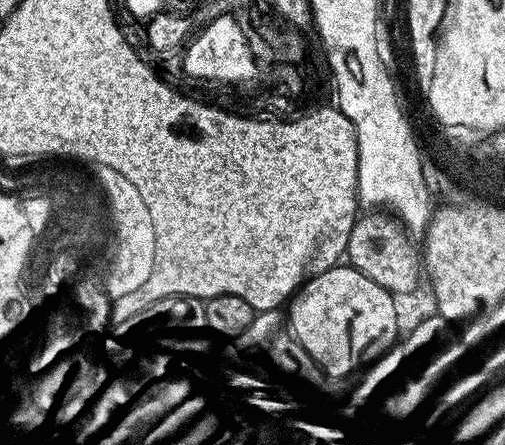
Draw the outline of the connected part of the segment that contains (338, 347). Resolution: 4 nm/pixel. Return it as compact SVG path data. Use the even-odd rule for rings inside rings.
M341 269L316 283L311 283L292 303L290 318L292 329L308 356L319 367L326 368L333 379L347 381L370 373L370 369L386 361L386 357L390 357L392 352L397 350L399 343L396 342L400 339L400 311L396 307L399 307L398 300L371 283L366 276L351 269Z

